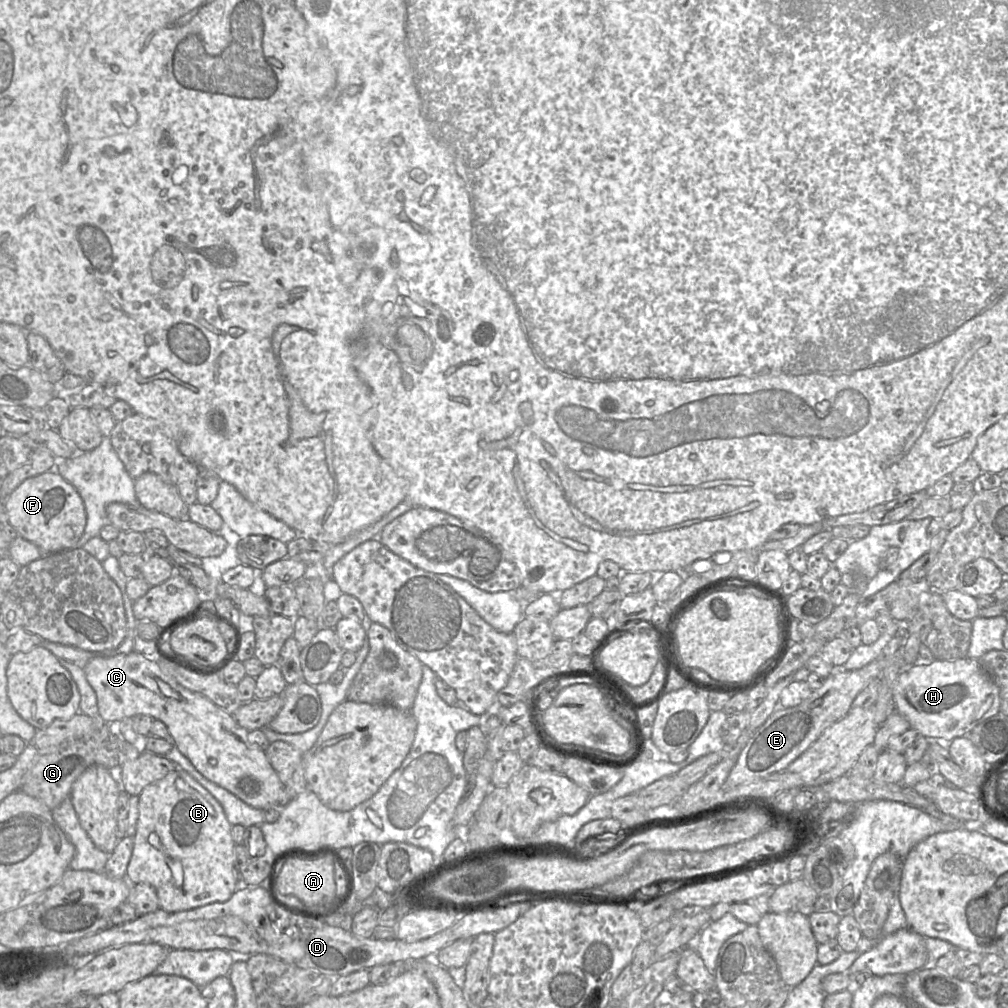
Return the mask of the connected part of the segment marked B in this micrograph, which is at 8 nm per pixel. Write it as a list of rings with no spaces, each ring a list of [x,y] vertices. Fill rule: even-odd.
[[[182,769],[168,773],[142,790],[133,838],[134,846],[126,869],[126,879],[130,884],[145,883],[154,887],[160,909],[179,912],[226,902],[240,886],[240,874],[235,868],[236,843],[232,837],[232,825],[215,797]]]

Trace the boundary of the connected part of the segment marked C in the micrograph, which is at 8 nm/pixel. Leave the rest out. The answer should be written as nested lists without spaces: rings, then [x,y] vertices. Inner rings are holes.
[[[132,651],[113,657],[95,657],[84,666],[86,679],[96,693],[98,716],[106,723],[118,723],[124,718],[145,714],[162,721],[169,730],[173,746],[189,759],[193,766],[206,779],[228,790],[253,808],[266,810],[283,807],[291,799],[271,766],[265,751],[248,740],[248,732],[241,727],[232,714],[229,714],[201,694],[194,693],[174,678],[167,675],[159,666],[157,657],[146,657]]]

